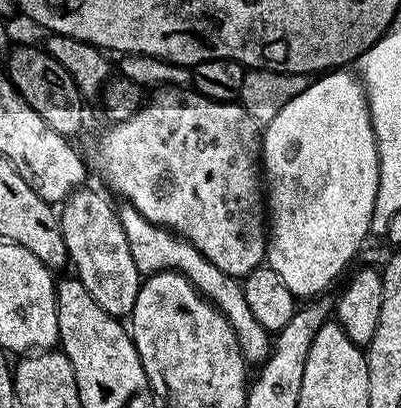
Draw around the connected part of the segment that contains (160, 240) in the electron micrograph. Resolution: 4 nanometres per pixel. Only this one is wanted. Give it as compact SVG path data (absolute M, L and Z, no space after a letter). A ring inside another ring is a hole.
M124 204L121 207L118 210L120 222L125 230L126 240L129 241L130 252L133 253L137 272L141 276L151 276L165 272L181 274L183 278L192 283L196 293L207 299L224 315L238 340L241 352L244 353L245 363L263 364L267 361L270 353L270 334L251 315L250 306L246 304L243 285L237 279L231 278L229 274L214 268L214 264L210 264L188 242L176 237L169 231L161 229L160 226L147 222L132 206Z

